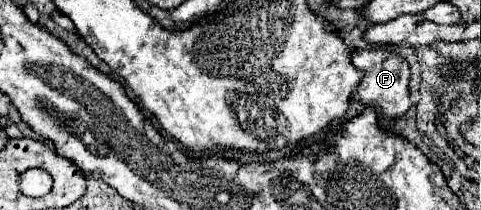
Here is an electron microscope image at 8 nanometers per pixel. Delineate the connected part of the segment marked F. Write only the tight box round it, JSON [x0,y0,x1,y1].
[351,49,411,117]

